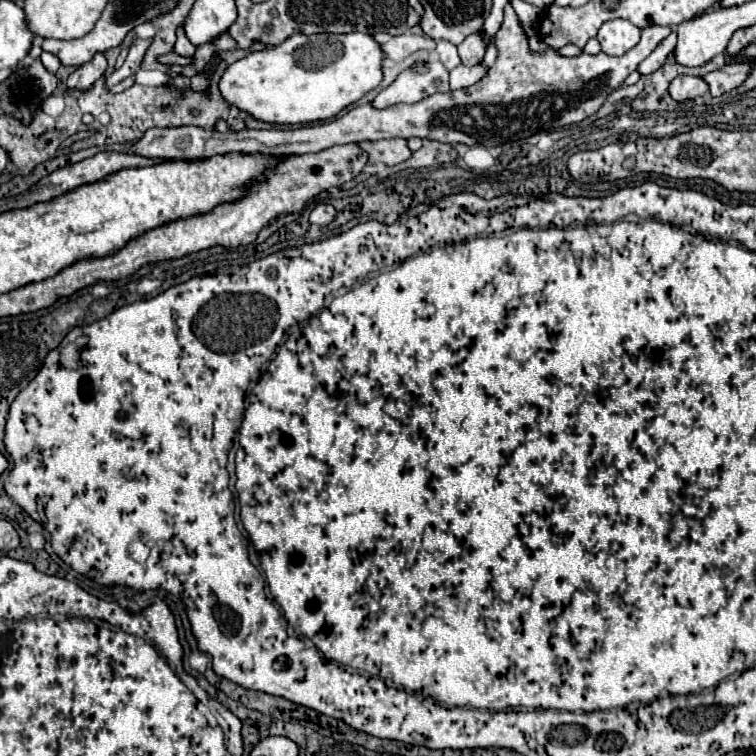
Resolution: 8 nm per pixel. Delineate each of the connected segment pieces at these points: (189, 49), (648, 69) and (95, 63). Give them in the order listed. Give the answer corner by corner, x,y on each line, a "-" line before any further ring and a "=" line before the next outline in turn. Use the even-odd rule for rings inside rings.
180,27
177,30
177,41
175,43
174,51
181,56
192,56
197,49
184,34
184,28
=
673,29
673,31
655,47
655,51
653,51
643,63
639,63
637,71
639,71
641,75
649,75
649,73
657,71
657,69
667,61
667,55
675,49
675,45
677,45
677,33
675,33
675,29
=
97,53
89,63
77,67
77,71
73,71
67,79
67,87
79,87
79,89
89,89
89,85
93,85
95,79
103,77
107,69
107,59
103,53

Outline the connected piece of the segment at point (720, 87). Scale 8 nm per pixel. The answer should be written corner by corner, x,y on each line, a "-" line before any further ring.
747,65
747,69
745,67
735,67
733,71
735,73
727,73
725,69
717,69
717,71
713,71
713,73
709,73
709,75
703,77
709,83
709,89
711,89
713,97
719,97
719,95
723,95
723,93
739,87
749,77
751,65

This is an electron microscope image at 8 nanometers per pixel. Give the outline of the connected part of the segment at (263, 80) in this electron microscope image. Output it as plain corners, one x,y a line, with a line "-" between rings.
295,33
281,45
253,51
229,65
219,81
219,91
231,105
259,121
279,125
327,121
381,83
383,59
381,45
367,33
309,37

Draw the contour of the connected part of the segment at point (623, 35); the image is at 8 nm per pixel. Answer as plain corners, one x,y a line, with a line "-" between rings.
625,19
605,21
597,33
601,51
607,55
617,55
617,57
627,53
633,45
637,45
639,37
641,37
641,29

